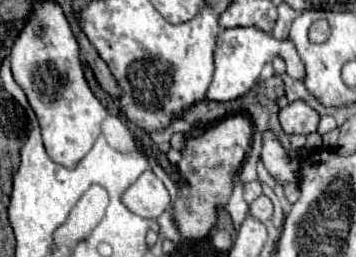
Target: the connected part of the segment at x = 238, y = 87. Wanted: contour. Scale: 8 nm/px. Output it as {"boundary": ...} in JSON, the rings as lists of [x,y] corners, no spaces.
{"boundary":[[[235,27],[221,29],[217,47],[215,47],[215,75],[207,91],[209,101],[235,101],[245,95],[259,79],[259,73],[265,63],[271,63],[275,57],[281,57],[287,65],[287,74],[293,79],[305,77],[305,67],[299,59],[299,53],[291,39],[275,39],[271,33],[259,27]]]}

